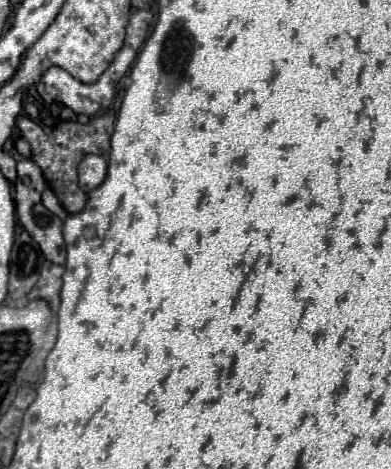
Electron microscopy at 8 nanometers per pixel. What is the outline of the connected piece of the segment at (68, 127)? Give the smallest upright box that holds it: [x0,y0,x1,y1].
[18,111,116,213]

